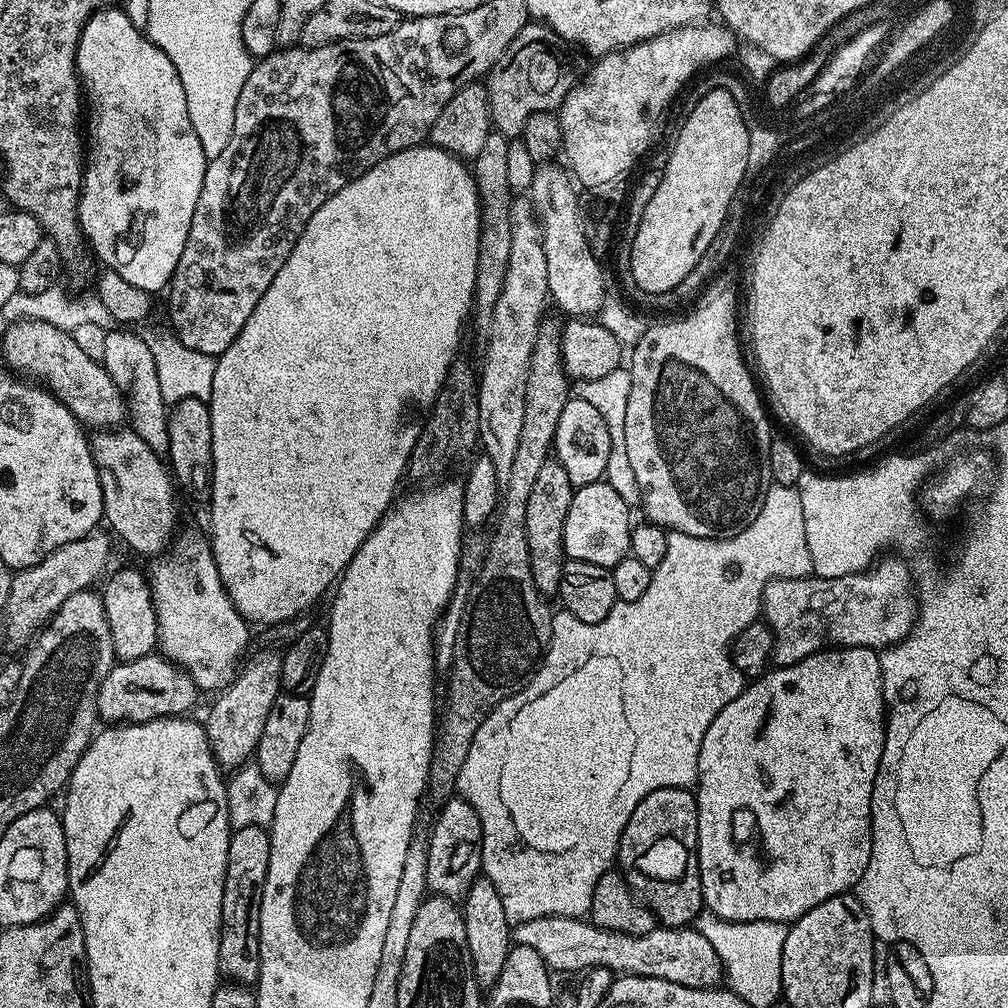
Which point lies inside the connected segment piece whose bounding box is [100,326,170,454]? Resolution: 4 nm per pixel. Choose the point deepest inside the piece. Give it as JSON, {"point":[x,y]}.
{"point":[126,357]}

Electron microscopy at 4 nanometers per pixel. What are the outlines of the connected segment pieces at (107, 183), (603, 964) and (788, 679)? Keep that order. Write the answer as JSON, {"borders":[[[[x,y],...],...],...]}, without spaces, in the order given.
{"borders":[[[[120,6],[103,8],[100,12],[95,12],[86,22],[78,38],[76,74],[80,78],[82,96],[86,101],[86,159],[84,175],[80,177],[78,218],[87,247],[94,253],[95,259],[97,256],[104,263],[103,267],[107,271],[126,278],[126,282],[134,282],[141,286],[153,286],[152,284],[167,286],[172,281],[172,275],[178,266],[178,258],[182,258],[182,246],[186,246],[186,238],[190,234],[190,222],[194,218],[194,206],[198,206],[198,194],[202,194],[202,182],[208,169],[208,159],[204,157],[202,144],[198,142],[198,134],[194,134],[194,126],[190,126],[190,110],[186,110],[186,90],[182,90],[182,78],[178,78],[174,62],[170,62],[170,58],[166,58],[166,54],[162,54],[162,50],[158,50],[158,46],[154,46],[154,42],[150,42],[147,35],[130,22],[128,15]]],[[[543,916],[515,925],[516,944],[530,946],[553,973],[583,973],[590,968],[609,968],[613,974],[662,978],[678,982],[678,986],[714,988],[721,983],[722,969],[714,946],[702,938],[695,926],[666,928],[657,926],[646,934],[618,934],[606,930],[584,918],[574,916]]],[[[829,646],[822,652],[810,654],[806,659],[799,660],[797,664],[791,664],[785,668],[776,666],[765,671],[764,675],[753,679],[745,687],[734,702],[730,702],[719,712],[710,722],[706,734],[702,738],[702,746],[698,754],[698,774],[694,791],[696,794],[696,805],[698,806],[698,842],[696,843],[696,857],[700,863],[700,889],[704,895],[704,908],[713,912],[718,918],[723,920],[733,920],[734,922],[754,922],[755,920],[765,920],[766,922],[778,922],[779,924],[791,925],[793,920],[802,918],[802,914],[809,912],[814,906],[826,902],[835,896],[843,896],[849,890],[855,889],[862,874],[866,870],[866,862],[870,862],[870,850],[872,849],[872,791],[874,790],[874,778],[878,774],[878,766],[882,758],[884,749],[884,729],[886,727],[886,705],[882,695],[882,685],[880,682],[880,658],[875,648],[863,648],[854,646],[853,648],[841,648],[839,646]]]]}

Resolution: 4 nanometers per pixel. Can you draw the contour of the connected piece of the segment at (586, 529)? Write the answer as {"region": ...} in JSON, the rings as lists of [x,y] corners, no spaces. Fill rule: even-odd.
{"region":[[[603,479],[593,484],[581,484],[573,491],[570,510],[566,510],[566,522],[562,530],[562,546],[565,557],[578,562],[590,562],[611,570],[622,558],[629,555],[630,534],[634,520],[628,517],[630,505],[619,496],[618,490]]]}

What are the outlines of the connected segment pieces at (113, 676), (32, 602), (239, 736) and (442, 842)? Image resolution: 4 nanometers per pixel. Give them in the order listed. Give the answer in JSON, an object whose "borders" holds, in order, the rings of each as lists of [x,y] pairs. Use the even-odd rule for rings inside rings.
{"borders":[[[[162,654],[115,663],[102,680],[96,699],[97,717],[106,724],[140,723],[164,716],[185,715],[200,698],[196,683],[184,668]]],[[[103,531],[89,532],[74,542],[66,542],[66,546],[58,546],[58,550],[46,554],[42,562],[19,569],[13,575],[10,582],[10,599],[6,601],[5,645],[8,648],[27,649],[33,637],[51,620],[62,602],[70,598],[70,594],[91,589],[95,585],[92,583],[105,575],[104,567],[107,566],[108,555],[112,552],[113,537]]],[[[261,648],[256,654],[257,656],[248,665],[245,663],[231,683],[215,697],[217,700],[208,712],[208,720],[203,721],[212,756],[224,770],[239,768],[255,753],[258,738],[262,738],[262,729],[266,726],[266,717],[269,716],[276,697],[282,692],[281,653],[270,648]]],[[[456,794],[452,799],[439,805],[432,833],[426,836],[428,857],[426,858],[426,882],[437,896],[459,901],[468,893],[468,887],[481,875],[480,843],[482,842],[482,822],[478,812],[464,797]]]]}

